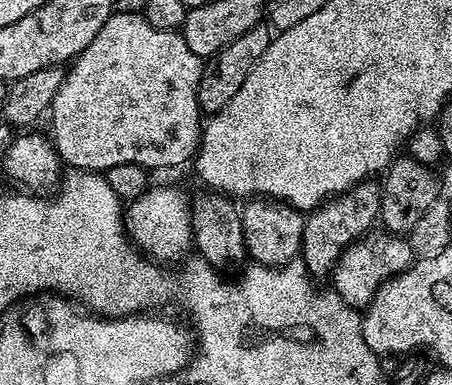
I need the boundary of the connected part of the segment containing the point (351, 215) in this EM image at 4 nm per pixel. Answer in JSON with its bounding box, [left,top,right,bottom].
[300,183,380,277]

